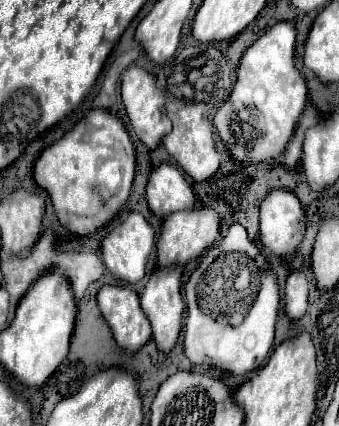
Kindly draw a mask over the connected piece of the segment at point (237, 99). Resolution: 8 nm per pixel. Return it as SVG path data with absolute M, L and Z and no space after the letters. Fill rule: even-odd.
M276 22L264 36L260 36L242 56L238 66L238 80L230 94L230 100L218 108L214 116L216 130L230 154L240 162L276 162L292 128L300 118L308 102L306 78L294 64L296 48L296 28L290 22ZM236 122L250 128L236 128Z

